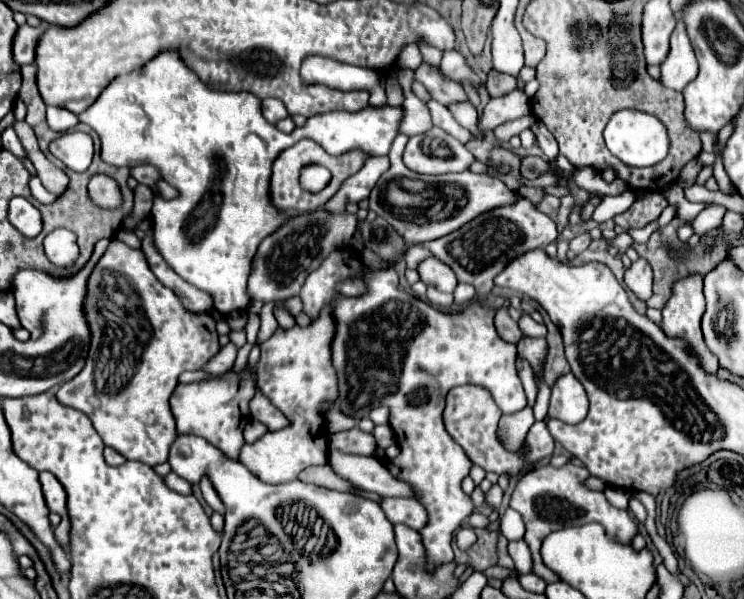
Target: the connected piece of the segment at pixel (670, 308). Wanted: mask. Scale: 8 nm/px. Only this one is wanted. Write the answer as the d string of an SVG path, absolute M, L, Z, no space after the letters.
M694 275L694 277L688 277L688 279L682 279L674 285L674 293L670 297L670 301L666 303L666 307L662 309L662 323L660 323L660 329L670 335L670 337L678 337L678 339L684 339L688 345L690 345L690 351L692 355L696 355L700 359L700 365L706 373L716 373L718 371L718 359L708 351L706 343L704 343L704 337L702 337L702 331L700 331L700 319L702 319L702 313L704 313L704 295L702 295L702 277L700 275Z

